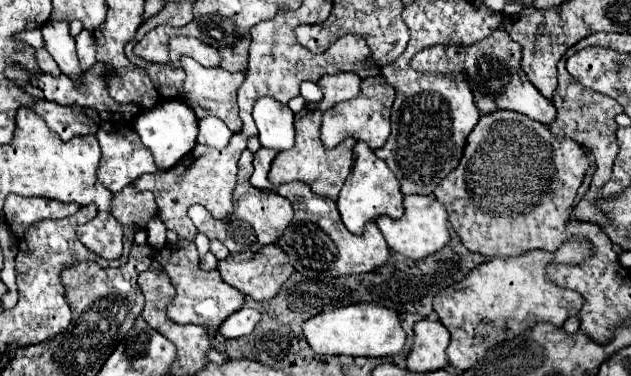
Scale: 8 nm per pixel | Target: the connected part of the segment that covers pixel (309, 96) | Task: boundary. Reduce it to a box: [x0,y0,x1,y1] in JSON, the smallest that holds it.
[301,82,323,102]

